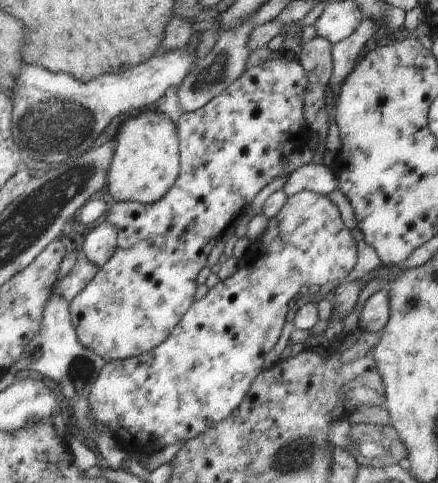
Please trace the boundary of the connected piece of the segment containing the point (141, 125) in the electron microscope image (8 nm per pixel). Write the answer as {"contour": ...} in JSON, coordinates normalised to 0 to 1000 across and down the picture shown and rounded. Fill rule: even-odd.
{"contour":[[[336,228],[290,244],[263,284],[260,327],[247,350],[244,408],[251,416],[361,418],[400,383],[416,352],[406,263],[381,236]]]}

